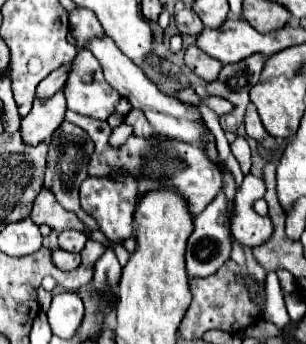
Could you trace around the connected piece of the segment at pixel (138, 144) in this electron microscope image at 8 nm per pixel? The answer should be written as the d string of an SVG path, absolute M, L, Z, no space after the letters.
M72 110L66 112L66 120L80 126L80 128L84 128L96 144L94 156L92 156L90 166L88 166L90 176L108 176L110 172L114 172L114 168L126 168L132 174L140 176L140 188L138 188L140 196L144 192L150 192L150 190L174 188L174 190L178 190L186 196L188 206L190 206L194 216L200 214L208 206L208 202L212 202L212 198L216 198L216 194L220 192L220 186L224 186L224 172L220 170L220 166L216 162L212 162L206 156L206 152L200 146L170 140L170 138L164 138L164 136L156 134L152 140L130 136L124 146L110 148L108 146L108 136L110 136L112 128L108 126L108 122L92 120L92 118L80 116Z

